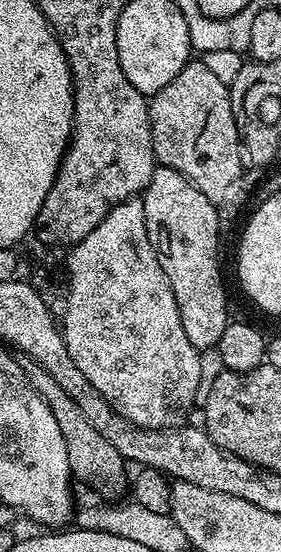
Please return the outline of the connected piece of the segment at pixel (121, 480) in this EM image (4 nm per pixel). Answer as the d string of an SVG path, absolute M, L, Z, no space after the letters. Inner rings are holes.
M24 354L18 356L18 361L29 385L33 385L33 389L37 389L37 393L47 402L57 425L61 428L61 437L65 437L65 453L69 453L72 476L76 480L84 479L97 494L104 495L104 500L111 501L122 496L119 494L126 492L129 487L129 467L121 453L117 453L117 449L113 449L113 445L109 445L109 441L105 441L105 437L101 437L101 433L97 433L97 429L89 425L88 419L81 414L81 409L77 409L74 401L66 395L65 389L61 389L61 385L57 385L57 381L49 377L49 373L40 363L33 361L31 355Z

